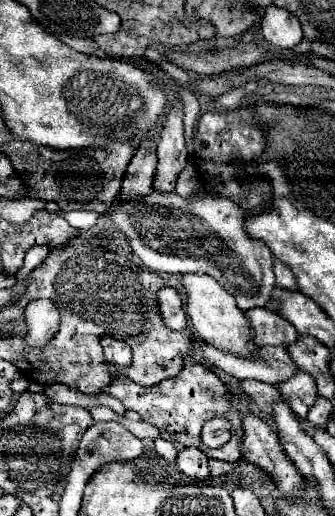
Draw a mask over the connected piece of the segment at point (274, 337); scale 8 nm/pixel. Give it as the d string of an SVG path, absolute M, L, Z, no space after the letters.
M254 308L248 310L246 316L252 322L254 328L254 344L256 346L290 346L298 340L298 332L294 332L292 324L288 324L282 316L276 312L270 312L268 308Z

